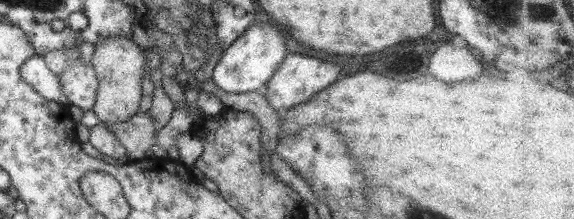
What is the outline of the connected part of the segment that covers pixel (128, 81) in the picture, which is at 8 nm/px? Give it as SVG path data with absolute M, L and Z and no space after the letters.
M125 36L109 37L94 45L89 61L98 80L98 90L91 110L101 124L116 124L130 120L137 112L141 99L141 79L144 72L142 48Z

